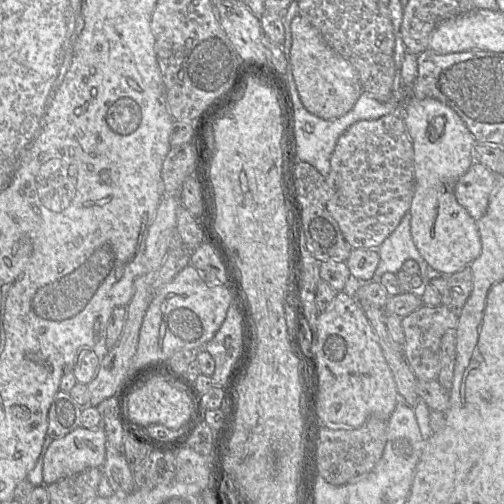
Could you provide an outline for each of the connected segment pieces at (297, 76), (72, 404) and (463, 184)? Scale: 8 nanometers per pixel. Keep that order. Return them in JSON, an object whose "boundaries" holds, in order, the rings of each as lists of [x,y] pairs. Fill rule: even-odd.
{"boundaries":[[[[301,14],[292,20],[291,33],[292,74],[304,107],[323,119],[333,119],[346,114],[363,92],[358,71],[346,58],[326,44],[319,31]]],[[[59,390],[48,411],[47,436],[54,439],[61,438],[81,426],[80,406],[69,392]]],[[[474,161],[454,186],[457,201],[476,221],[481,219],[487,211],[495,180],[494,172],[479,161]]]]}

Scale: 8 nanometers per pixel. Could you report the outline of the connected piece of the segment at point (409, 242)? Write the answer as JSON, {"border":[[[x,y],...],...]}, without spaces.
{"border":[[[406,213],[396,229],[378,247],[379,263],[374,272],[374,279],[379,279],[384,273],[397,274],[402,270],[405,261],[415,260],[419,265],[419,275],[424,284],[429,284],[427,269],[429,264],[418,251],[411,235],[411,215]]]}

